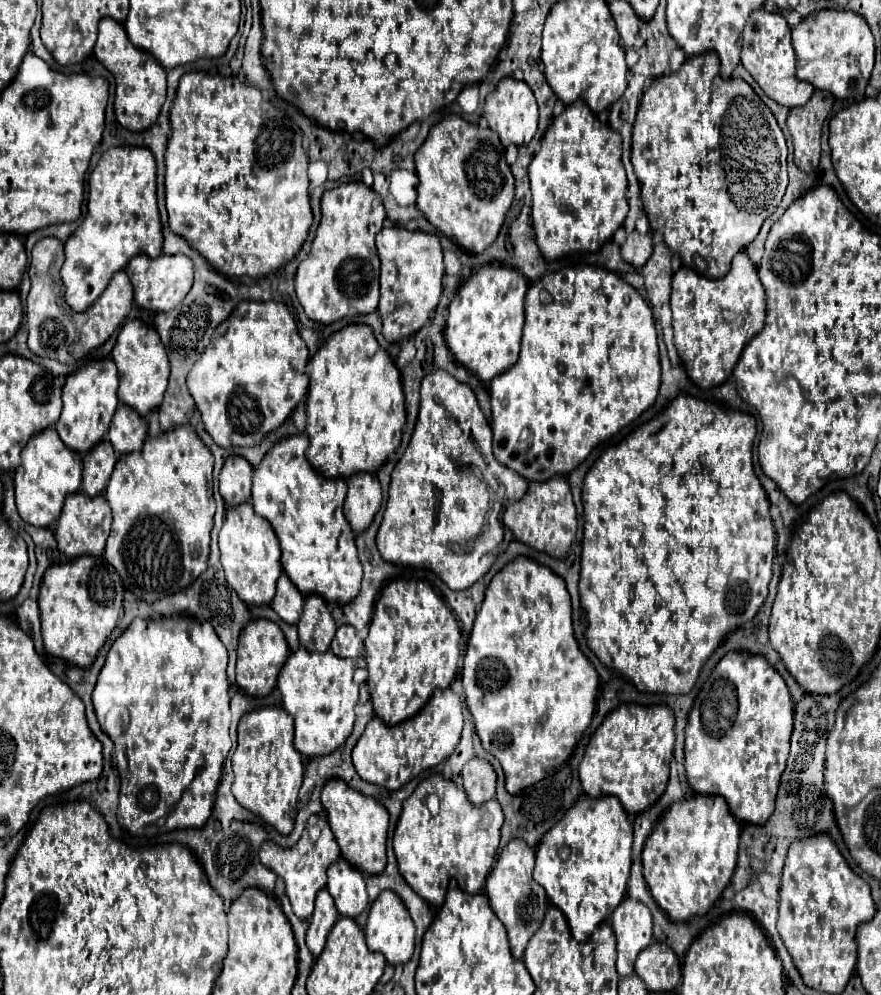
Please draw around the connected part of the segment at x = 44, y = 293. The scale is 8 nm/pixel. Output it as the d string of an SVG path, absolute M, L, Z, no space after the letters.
M42 238L32 250L30 260L30 294L26 302L26 322L28 322L28 346L40 358L54 358L66 364L82 358L88 350L102 346L114 330L124 322L132 308L132 284L124 270L116 272L102 292L102 296L84 312L74 312L62 292L60 268L64 264L64 244L58 238Z

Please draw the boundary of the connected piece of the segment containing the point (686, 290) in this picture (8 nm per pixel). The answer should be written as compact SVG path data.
M738 252L730 272L718 282L712 282L708 276L698 276L698 272L682 266L672 280L670 308L674 344L688 376L700 388L712 388L730 378L746 342L762 330L764 286L746 252Z

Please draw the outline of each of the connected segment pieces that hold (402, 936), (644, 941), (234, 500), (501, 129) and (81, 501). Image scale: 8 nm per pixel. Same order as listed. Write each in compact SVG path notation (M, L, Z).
M382 892L382 896L378 896L378 900L374 900L374 904L370 906L368 922L364 928L368 948L372 952L384 954L384 958L392 966L406 964L414 954L414 932L416 932L414 922L410 920L410 912L406 912L406 906L402 904L402 900L398 900L394 892Z
M628 896L622 900L622 904L618 904L618 908L612 912L612 928L616 934L616 952L618 952L618 974L620 976L628 976L634 972L634 962L636 956L652 942L652 916L650 910L644 908L644 904L640 900L630 900Z
M230 456L220 472L220 494L228 506L238 506L250 500L252 466L242 456Z
M504 76L486 96L484 118L488 120L488 126L498 132L504 146L528 144L538 130L538 106L534 94L530 92L530 86L522 80L514 80L512 76Z
M82 490L74 492L74 496L66 496L66 504L58 518L58 528L56 528L58 550L66 558L76 558L82 554L100 556L106 548L110 524L112 524L112 514L104 496L86 496L86 492Z

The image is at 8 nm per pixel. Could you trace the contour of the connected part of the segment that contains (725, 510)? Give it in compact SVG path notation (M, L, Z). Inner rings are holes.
M678 394L670 406L648 424L634 430L618 446L610 446L590 468L584 478L582 502L584 502L584 540L582 540L582 572L580 572L580 598L588 616L586 636L596 656L610 668L628 676L640 692L662 694L686 694L692 690L702 664L710 658L724 636L750 622L762 602L768 596L768 584L772 578L772 564L776 556L774 524L770 518L770 502L754 474L752 466L752 442L756 436L756 420L750 414L742 414L732 408L724 408L712 401L688 394Z

